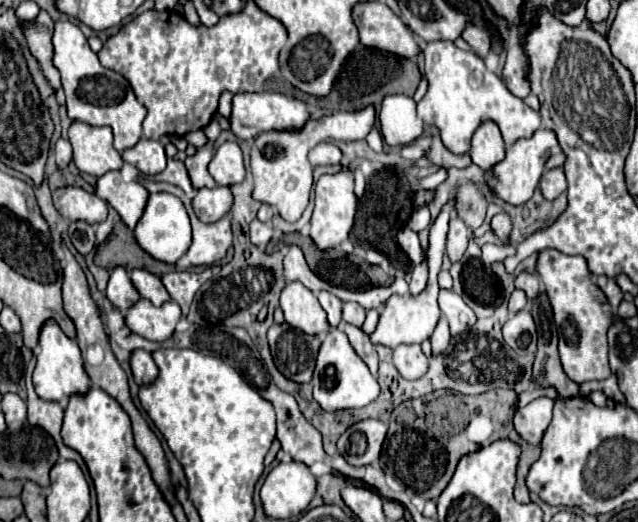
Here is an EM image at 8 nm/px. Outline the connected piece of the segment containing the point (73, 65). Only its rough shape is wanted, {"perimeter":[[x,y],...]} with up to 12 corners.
{"perimeter":[[57,20],[53,66],[67,116],[111,126],[119,152],[147,110],[99,62],[73,22]]}

